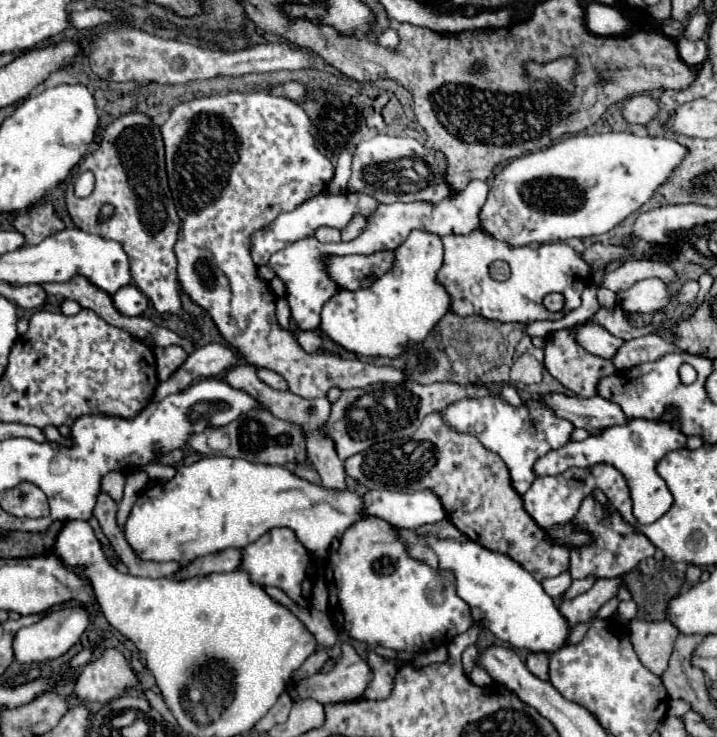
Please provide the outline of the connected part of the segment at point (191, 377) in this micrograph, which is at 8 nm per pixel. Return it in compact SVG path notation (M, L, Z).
M213 343L199 347L195 353L187 357L187 361L177 369L177 383L179 391L183 391L187 385L191 385L195 379L205 379L205 377L217 377L225 373L227 369L237 365L237 353L233 347L223 345L223 343Z

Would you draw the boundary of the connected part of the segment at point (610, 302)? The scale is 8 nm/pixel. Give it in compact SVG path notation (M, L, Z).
M599 287L597 299L599 299L599 305L601 305L601 307L615 307L615 305L617 305L615 293L609 291L609 289L603 289L603 287Z

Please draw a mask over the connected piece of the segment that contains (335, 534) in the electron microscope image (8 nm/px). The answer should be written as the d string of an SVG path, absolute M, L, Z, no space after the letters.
M221 455L203 457L189 467L181 465L177 467L177 475L171 481L149 487L131 509L131 515L125 523L125 537L141 559L177 561L185 565L197 557L223 551L227 547L243 549L247 543L257 541L273 527L287 527L295 531L295 537L311 555L315 551L329 555L339 549L343 533L363 517L363 495L355 491L325 489L321 483L309 483L307 479L293 475L287 467L249 463L245 459Z

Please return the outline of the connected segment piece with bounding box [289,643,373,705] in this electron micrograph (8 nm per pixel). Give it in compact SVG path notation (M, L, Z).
M343 643L343 655L341 659L337 661L337 665L333 667L333 671L329 673L315 673L303 681L299 681L297 685L293 685L289 689L289 695L293 701L301 701L301 699L315 699L319 703L339 703L339 701L353 701L353 699L359 699L367 687L367 683L371 681L371 665L357 655L357 651L349 645L349 643Z

